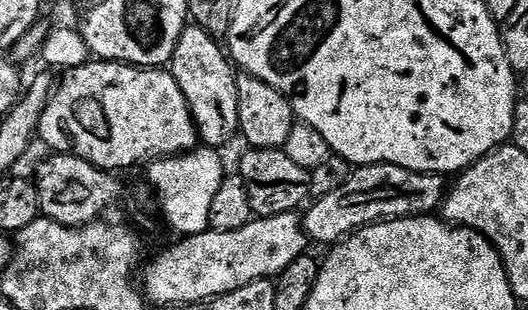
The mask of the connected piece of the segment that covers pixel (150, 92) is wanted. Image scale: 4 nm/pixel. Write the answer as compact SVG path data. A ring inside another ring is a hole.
M91 59L85 65L68 70L62 77L65 78L62 81L60 78L49 98L39 130L40 140L45 140L54 154L78 157L100 169L118 171L198 148L197 124L193 122L187 99L183 91L179 91L179 83L175 83L172 72L161 67Z

